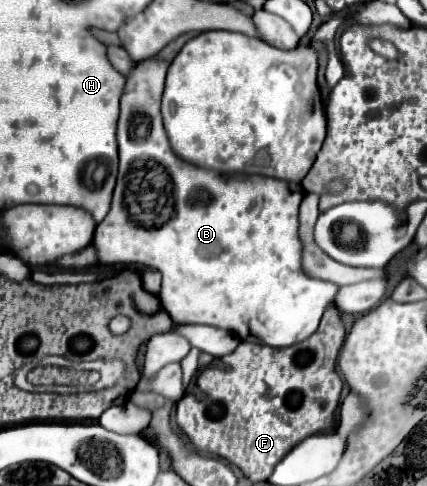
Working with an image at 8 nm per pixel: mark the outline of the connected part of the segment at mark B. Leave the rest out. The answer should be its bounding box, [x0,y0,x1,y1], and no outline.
[92,58,340,348]

